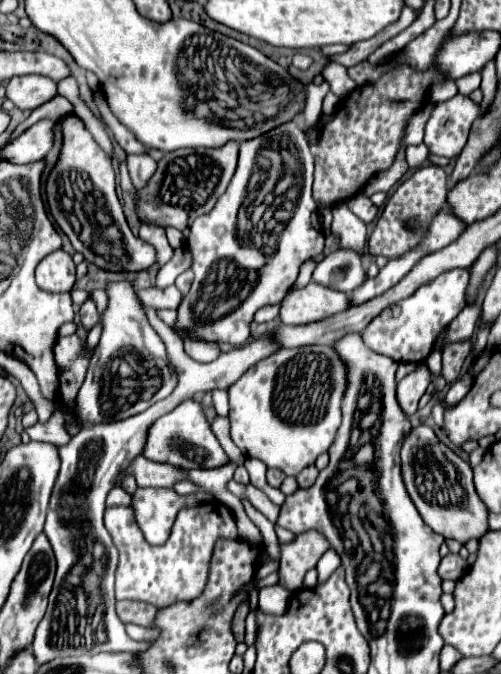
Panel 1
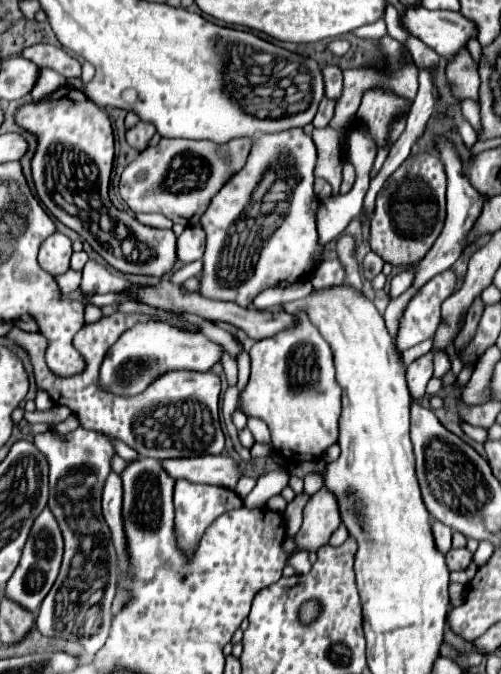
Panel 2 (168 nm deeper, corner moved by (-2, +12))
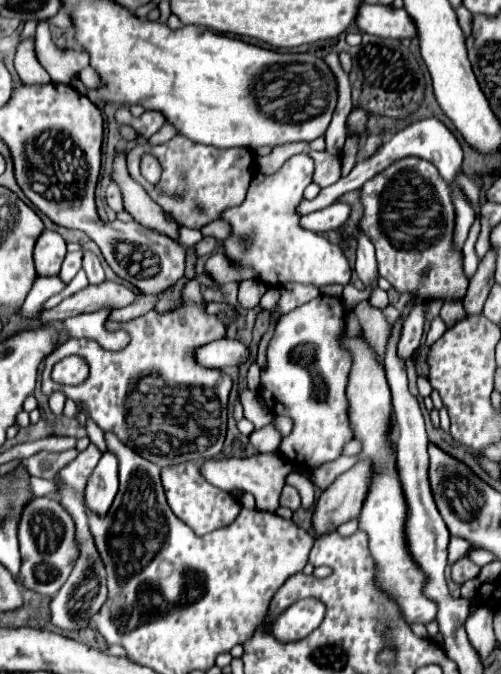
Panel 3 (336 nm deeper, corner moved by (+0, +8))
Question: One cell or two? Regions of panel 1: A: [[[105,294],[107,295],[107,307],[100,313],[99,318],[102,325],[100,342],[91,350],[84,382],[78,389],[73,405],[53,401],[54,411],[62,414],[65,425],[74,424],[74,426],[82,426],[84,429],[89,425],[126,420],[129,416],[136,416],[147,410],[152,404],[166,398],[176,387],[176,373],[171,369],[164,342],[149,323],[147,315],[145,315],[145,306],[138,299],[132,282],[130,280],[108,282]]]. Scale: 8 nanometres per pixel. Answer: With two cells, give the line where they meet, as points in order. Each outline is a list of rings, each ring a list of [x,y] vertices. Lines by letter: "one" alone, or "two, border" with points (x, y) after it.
A: one

